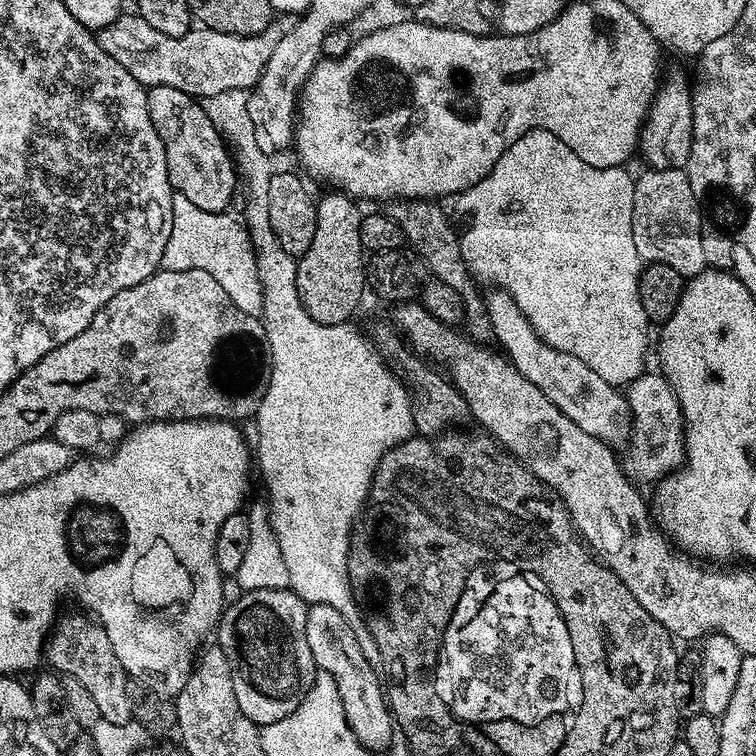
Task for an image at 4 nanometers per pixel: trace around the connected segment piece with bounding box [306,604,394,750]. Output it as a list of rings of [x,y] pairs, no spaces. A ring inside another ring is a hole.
[[[314,604],[306,614],[306,643],[310,646],[310,654],[314,654],[314,662],[321,672],[329,672],[338,686],[342,698],[344,713],[348,725],[354,730],[361,744],[369,750],[387,749],[393,743],[394,717],[388,707],[382,680],[376,677],[373,665],[362,654],[358,638],[346,618],[334,610],[334,606]]]

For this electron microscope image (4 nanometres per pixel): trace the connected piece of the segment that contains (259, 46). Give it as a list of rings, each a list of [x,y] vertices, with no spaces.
[[[122,14],[110,26],[99,29],[100,45],[116,62],[122,62],[145,89],[174,86],[197,98],[222,94],[226,90],[251,90],[262,78],[274,46],[284,37],[283,19],[273,19],[266,30],[253,36],[226,34],[213,28],[193,27],[182,38],[170,38],[154,30],[150,22],[135,14]]]

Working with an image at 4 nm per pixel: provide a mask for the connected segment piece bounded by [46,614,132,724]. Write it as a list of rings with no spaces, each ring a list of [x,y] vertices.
[[[61,615],[55,621],[46,641],[47,659],[49,661],[51,659],[84,660],[77,668],[74,668],[74,674],[84,683],[86,690],[94,694],[94,703],[98,705],[100,719],[115,724],[127,724],[132,720],[130,694],[126,694],[126,686],[130,677],[115,659],[114,646],[110,646],[110,638],[106,638],[106,628],[91,615],[80,615],[84,616]]]

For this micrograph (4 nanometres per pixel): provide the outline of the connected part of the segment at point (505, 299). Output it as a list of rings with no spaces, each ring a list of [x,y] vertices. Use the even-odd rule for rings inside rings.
[[[492,290],[487,293],[488,317],[495,341],[508,357],[513,366],[523,374],[570,422],[578,422],[586,434],[594,434],[602,442],[613,446],[623,445],[630,436],[630,413],[628,401],[622,395],[621,389],[598,378],[586,362],[574,358],[574,354],[566,354],[554,346],[547,344],[538,333],[532,329],[526,314],[518,310],[516,300],[510,293],[503,290]]]

